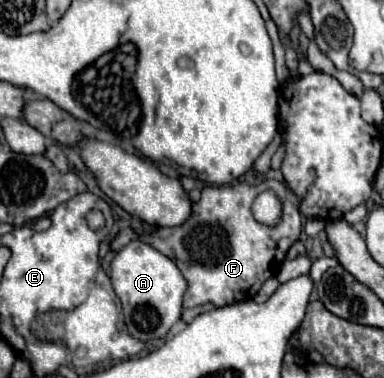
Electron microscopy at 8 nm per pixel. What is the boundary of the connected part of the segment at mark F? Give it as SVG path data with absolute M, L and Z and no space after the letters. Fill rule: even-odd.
M264 179L258 185L248 185L244 181L218 185L218 187L204 187L200 201L192 203L192 215L178 227L154 227L152 231L136 233L132 227L122 229L116 239L110 243L110 249L116 253L132 239L140 239L158 251L178 253L174 263L182 271L188 281L188 291L184 295L184 307L198 307L212 303L214 307L224 307L230 303L254 299L260 291L262 283L278 273L282 267L288 249L292 243L298 241L302 233L300 223L300 207L302 199L290 191L284 181ZM272 189L280 195L284 205L282 221L276 227L266 227L252 217L252 201L258 193Z

